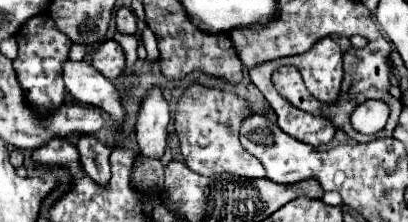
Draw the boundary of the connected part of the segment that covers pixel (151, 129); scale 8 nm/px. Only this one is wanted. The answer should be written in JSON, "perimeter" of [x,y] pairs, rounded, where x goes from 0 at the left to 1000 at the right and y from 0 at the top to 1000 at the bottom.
{"perimeter":[[[387,396],[368,405],[368,423],[353,441],[333,550],[333,631],[343,658],[348,703],[363,712],[397,712],[407,685],[407,568],[417,541],[412,468]]]}

